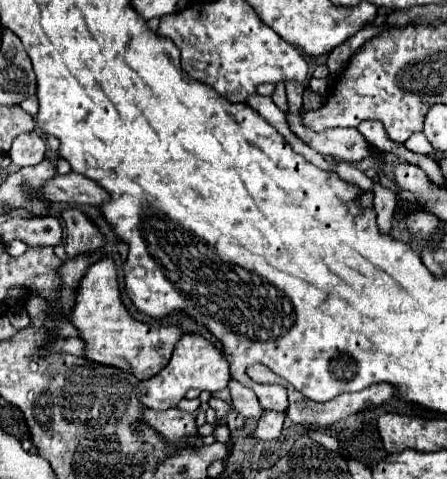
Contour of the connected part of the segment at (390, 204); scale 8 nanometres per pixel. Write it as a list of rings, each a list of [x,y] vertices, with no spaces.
[[[379,182],[374,183],[373,195],[379,230],[383,234],[389,234],[394,210],[397,205],[396,196],[391,190],[383,187]]]

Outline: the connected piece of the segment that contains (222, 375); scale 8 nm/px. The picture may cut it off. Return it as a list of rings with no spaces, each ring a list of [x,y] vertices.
[[[183,334],[173,350],[171,362],[165,366],[165,370],[161,370],[161,374],[139,382],[137,396],[143,402],[143,406],[165,412],[169,408],[175,408],[179,400],[185,398],[187,390],[199,388],[207,392],[217,392],[229,384],[229,378],[229,360],[219,348],[215,348],[211,340],[203,338],[201,334]]]

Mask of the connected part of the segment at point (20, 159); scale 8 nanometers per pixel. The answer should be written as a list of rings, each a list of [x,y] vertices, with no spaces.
[[[25,132],[13,140],[13,146],[9,150],[9,158],[19,168],[35,166],[45,158],[45,150],[47,150],[47,144],[39,134]]]

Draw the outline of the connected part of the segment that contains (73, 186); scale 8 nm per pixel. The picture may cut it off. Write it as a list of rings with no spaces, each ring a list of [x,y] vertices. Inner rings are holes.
[[[69,172],[65,176],[57,174],[45,184],[45,190],[41,190],[41,194],[47,202],[93,204],[93,206],[101,206],[111,198],[97,182],[77,172]]]

